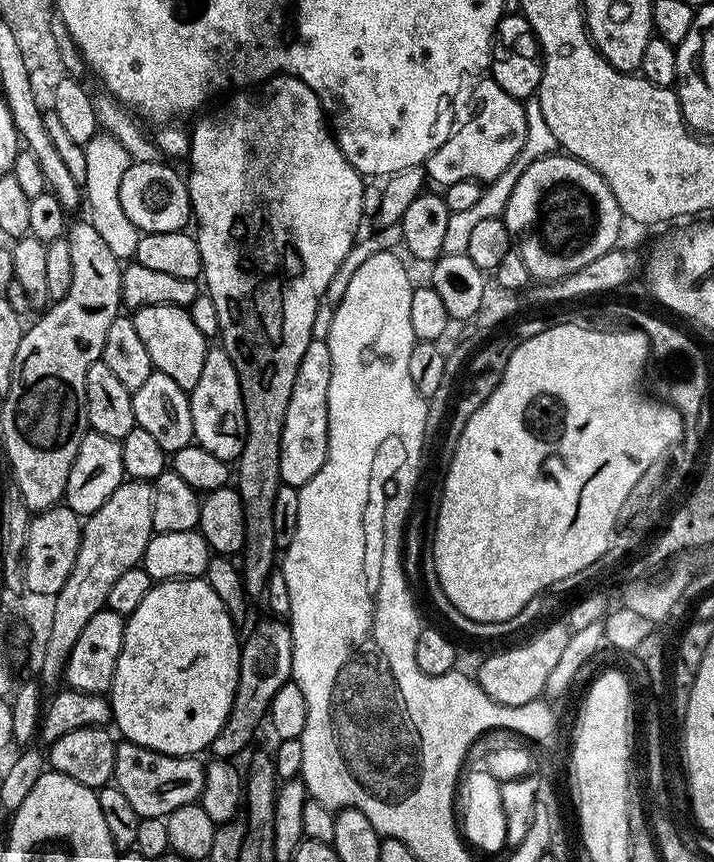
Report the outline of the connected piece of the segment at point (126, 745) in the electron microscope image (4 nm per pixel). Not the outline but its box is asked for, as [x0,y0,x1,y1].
[114,740,205,818]

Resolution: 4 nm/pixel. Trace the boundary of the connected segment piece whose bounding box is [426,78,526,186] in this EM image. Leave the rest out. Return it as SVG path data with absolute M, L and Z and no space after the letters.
M491 78L481 79L480 82L472 92L472 100L476 103L472 117L461 128L459 125L448 140L428 156L426 176L431 183L433 180L439 186L447 186L463 180L495 182L504 177L514 158L518 158L522 142L526 142L523 103L506 94L506 90L502 90L502 86L498 86L498 82Z

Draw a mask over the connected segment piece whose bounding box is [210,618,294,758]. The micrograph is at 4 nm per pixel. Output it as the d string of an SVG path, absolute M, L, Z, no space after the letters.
M267 618L268 620L264 620L260 625L257 626L256 629L253 630L252 633L249 634L248 637L243 637L242 647L240 650L240 673L238 674L238 678L236 679L236 697L234 698L234 702L230 706L230 714L226 718L226 722L222 726L222 730L215 738L212 739L210 745L210 752L213 757L216 758L236 758L236 755L239 754L240 751L243 750L244 747L247 746L248 743L251 742L252 739L256 736L256 731L260 728L260 723L263 725L265 723L266 717L268 715L268 707L270 706L270 702L274 698L274 694L278 694L278 690L282 690L282 686L286 686L292 680L292 663L294 662L294 642L292 641L292 629L289 627L287 623L283 619L280 618Z

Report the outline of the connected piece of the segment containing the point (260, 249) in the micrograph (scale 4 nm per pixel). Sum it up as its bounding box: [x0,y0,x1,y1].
[186,76,365,598]

